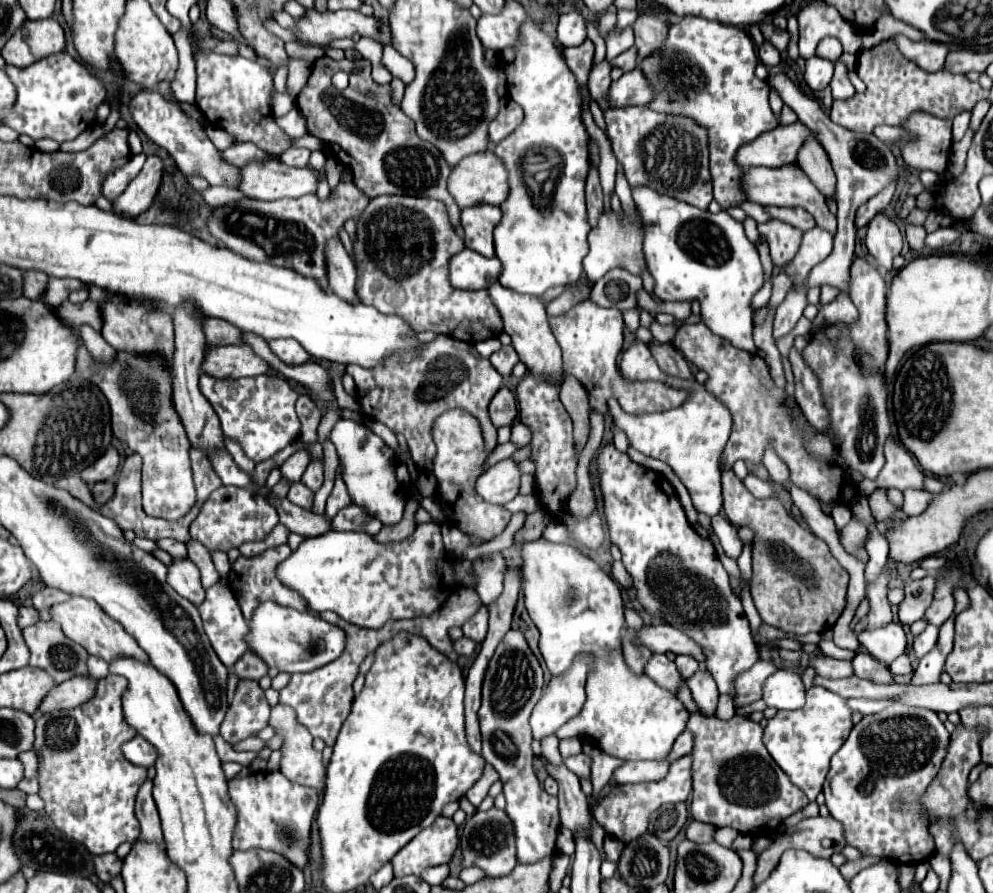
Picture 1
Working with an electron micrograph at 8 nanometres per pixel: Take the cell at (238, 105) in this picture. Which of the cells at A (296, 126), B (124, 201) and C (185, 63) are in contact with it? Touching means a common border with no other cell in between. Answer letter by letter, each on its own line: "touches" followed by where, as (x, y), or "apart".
A: touches (281, 129)
B: apart
C: touches (195, 78)

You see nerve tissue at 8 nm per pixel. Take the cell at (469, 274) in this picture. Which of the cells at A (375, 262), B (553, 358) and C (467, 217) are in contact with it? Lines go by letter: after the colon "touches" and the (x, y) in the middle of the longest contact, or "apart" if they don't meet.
A: touches (450, 282)
B: touches (487, 279)
C: touches (479, 253)

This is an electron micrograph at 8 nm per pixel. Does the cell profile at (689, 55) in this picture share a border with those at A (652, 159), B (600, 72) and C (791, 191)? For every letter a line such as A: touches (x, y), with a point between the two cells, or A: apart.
A: touches (707, 138)
B: apart
C: touches (742, 184)

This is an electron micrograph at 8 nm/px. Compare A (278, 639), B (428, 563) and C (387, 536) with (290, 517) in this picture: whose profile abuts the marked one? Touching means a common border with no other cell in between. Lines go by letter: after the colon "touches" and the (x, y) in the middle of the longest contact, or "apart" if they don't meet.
A: apart
B: touches (319, 535)
C: apart

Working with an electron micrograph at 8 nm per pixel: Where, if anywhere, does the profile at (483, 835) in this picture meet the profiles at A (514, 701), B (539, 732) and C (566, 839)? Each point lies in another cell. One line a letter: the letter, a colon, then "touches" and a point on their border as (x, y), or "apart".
A: touches (514, 834)
B: apart
C: apart

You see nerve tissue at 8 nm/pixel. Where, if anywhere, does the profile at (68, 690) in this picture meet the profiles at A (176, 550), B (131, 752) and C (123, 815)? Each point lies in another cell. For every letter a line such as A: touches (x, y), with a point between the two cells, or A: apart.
A: apart
B: apart
C: touches (73, 707)

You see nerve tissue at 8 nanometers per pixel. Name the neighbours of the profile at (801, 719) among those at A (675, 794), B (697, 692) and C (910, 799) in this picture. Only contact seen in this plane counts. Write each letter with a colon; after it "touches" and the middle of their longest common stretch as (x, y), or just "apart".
A: apart
B: apart
C: touches (832, 756)

